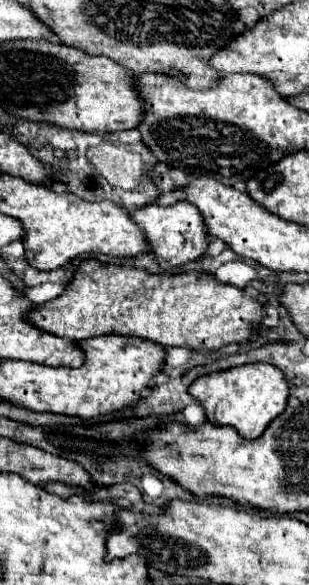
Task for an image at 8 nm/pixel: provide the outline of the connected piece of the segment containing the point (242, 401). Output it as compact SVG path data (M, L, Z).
M248 364L234 366L232 370L204 374L194 380L190 394L204 406L208 422L218 426L232 426L244 438L262 436L264 428L280 416L288 406L288 380L280 368L272 364Z

